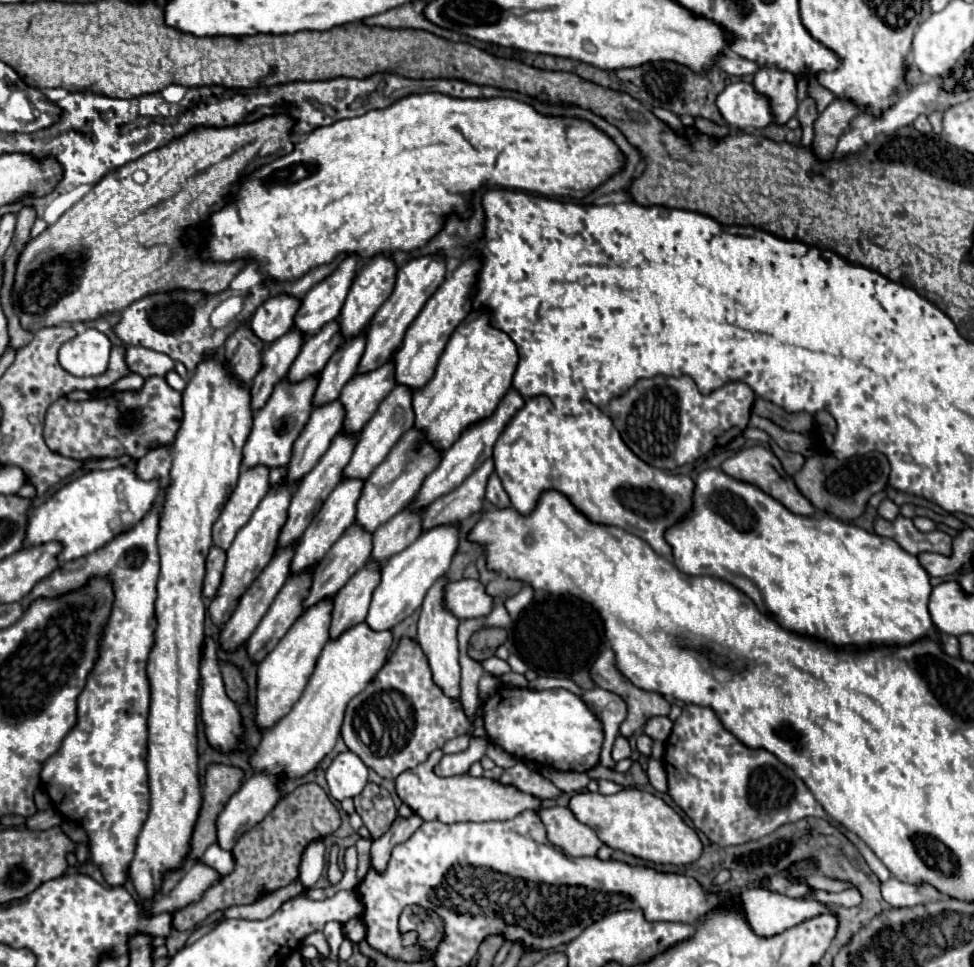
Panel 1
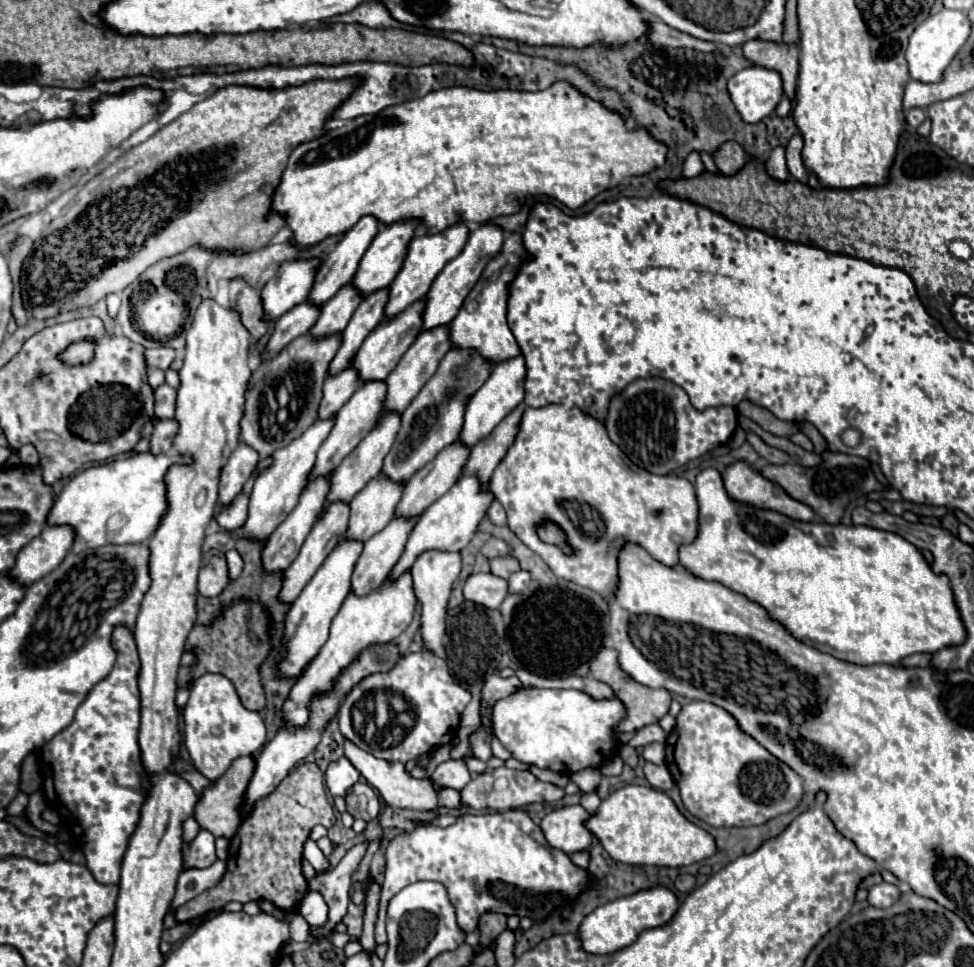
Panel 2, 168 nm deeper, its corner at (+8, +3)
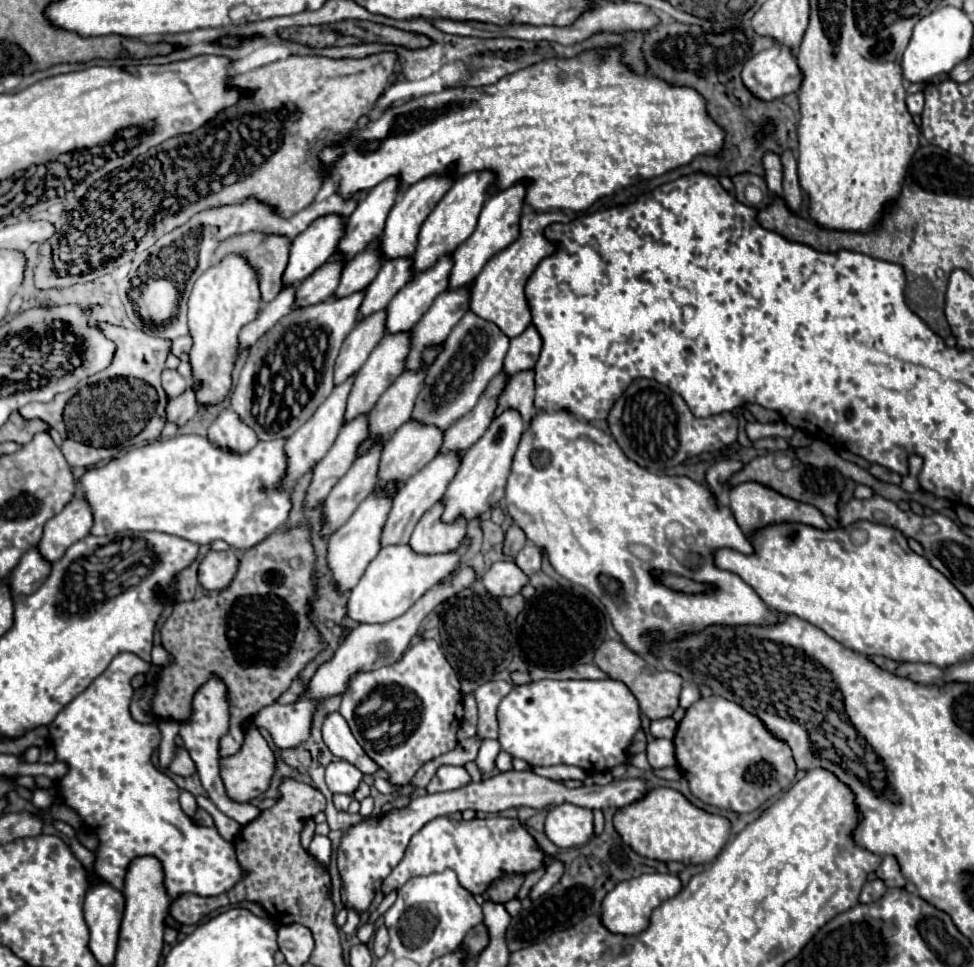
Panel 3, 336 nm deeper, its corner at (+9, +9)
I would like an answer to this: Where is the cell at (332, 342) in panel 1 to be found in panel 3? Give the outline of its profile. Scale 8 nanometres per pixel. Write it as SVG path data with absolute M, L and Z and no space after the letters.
M373 241L363 253L355 255L343 267L341 281L339 281L339 287L335 291L335 297L341 299L345 295L353 295L357 291L363 291L375 279L379 267L381 267L379 263L381 263L381 257L379 257L379 251L377 251L377 241Z

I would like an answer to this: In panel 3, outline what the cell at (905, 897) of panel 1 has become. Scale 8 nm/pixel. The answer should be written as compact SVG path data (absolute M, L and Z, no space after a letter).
M881 879L869 881L869 883L863 885L859 901L861 901L861 903L873 903L873 901L879 901L879 899L885 895L885 891L887 891L887 887L885 887L885 883L881 883Z

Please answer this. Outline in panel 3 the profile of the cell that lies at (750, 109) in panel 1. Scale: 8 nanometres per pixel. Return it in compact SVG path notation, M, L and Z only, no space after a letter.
M777 43L749 59L741 69L741 79L753 97L773 101L799 89L801 71L795 55Z

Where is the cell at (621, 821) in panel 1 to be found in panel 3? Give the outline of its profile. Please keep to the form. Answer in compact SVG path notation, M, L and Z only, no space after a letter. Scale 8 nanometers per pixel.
M653 787L641 799L617 809L613 827L621 841L635 853L655 861L681 861L685 865L713 861L729 841L729 821L693 807L679 791L669 787Z

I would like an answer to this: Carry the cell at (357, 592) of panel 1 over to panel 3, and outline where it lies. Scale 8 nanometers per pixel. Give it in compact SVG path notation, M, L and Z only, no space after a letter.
M447 453L447 455L437 455L431 463L427 463L417 475L413 475L407 485L395 495L393 499L393 507L389 511L389 519L385 521L385 531L381 533L381 547L387 547L387 545L401 545L401 543L409 543L409 537L413 533L413 527L417 525L417 519L421 519L421 515L433 507L433 503L437 503L449 481L455 477L459 469L459 457L457 453Z

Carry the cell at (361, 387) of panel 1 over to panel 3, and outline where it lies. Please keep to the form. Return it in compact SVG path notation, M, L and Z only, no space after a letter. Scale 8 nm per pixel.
M451 255L441 257L431 269L415 275L387 305L387 333L411 331L415 323L431 307L433 299L447 289L451 271Z

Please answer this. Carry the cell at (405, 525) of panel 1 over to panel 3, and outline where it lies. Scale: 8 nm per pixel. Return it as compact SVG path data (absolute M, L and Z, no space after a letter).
M501 373L491 379L479 403L465 417L461 417L455 425L451 425L445 431L445 443L441 443L441 451L461 451L461 457L463 457L465 451L473 447L473 443L477 443L481 435L485 435L493 419L493 411L497 407L497 397L501 395L505 385L507 385L507 379Z

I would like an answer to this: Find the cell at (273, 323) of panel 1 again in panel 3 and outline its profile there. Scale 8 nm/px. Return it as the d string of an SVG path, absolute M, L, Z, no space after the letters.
M325 215L291 241L285 287L289 287L289 283L305 281L321 263L325 263L325 259L329 259L329 255L333 255L343 235L343 223L345 219L339 215Z

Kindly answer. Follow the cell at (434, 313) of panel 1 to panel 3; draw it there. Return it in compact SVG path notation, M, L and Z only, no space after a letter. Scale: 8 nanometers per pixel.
M517 183L517 185L513 185L505 191L497 191L497 193L487 197L473 235L453 251L453 269L451 269L451 275L449 275L449 291L459 291L467 283L471 283L479 275L483 265L495 253L499 253L509 243L513 243L513 239L517 239L517 235L519 235L519 215L521 215L521 207L523 207L523 195L525 195L525 187L521 183Z

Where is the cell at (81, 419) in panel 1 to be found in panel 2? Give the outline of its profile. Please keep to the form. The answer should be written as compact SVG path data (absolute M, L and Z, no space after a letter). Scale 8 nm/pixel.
M162 383L156 391L156 417L160 419L172 419L174 411L176 411L176 389L172 389L170 385Z

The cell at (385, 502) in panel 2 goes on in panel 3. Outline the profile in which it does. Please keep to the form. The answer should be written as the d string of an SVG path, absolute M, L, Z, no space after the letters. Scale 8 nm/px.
M407 421L393 433L385 451L381 451L377 483L385 483L385 479L401 479L401 483L405 483L409 475L421 471L421 467L437 455L441 441L443 433L437 427Z

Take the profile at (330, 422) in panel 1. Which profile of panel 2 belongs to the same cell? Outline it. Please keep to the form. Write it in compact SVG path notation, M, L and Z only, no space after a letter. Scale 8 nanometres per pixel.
M352 361L348 363L344 371L336 375L328 375L324 383L324 397L322 397L322 405L318 411L318 419L326 419L338 413L344 401L348 401L358 387L360 387L360 375L354 369Z

